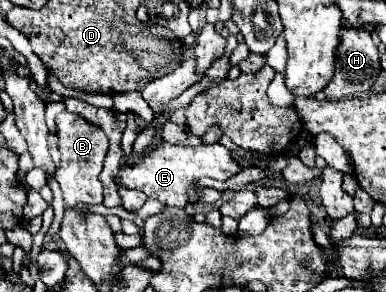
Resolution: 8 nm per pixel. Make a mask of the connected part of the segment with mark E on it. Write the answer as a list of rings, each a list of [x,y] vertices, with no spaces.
[[[157,143],[147,155],[143,155],[137,163],[127,163],[121,165],[121,169],[115,175],[115,183],[127,189],[139,189],[147,197],[157,199],[165,205],[175,205],[183,207],[187,203],[187,187],[201,179],[201,177],[211,177],[217,181],[225,181],[231,175],[241,171],[241,167],[231,159],[229,149],[225,149],[219,143],[213,145],[199,145],[199,147],[179,147],[171,143]]]

